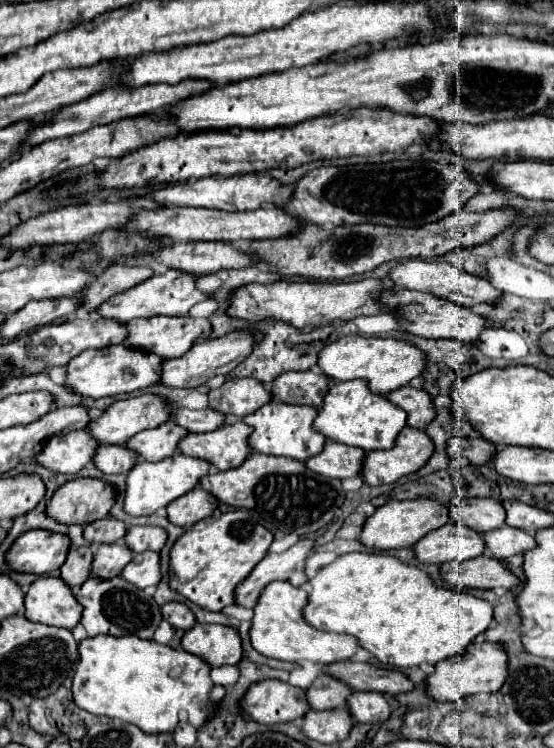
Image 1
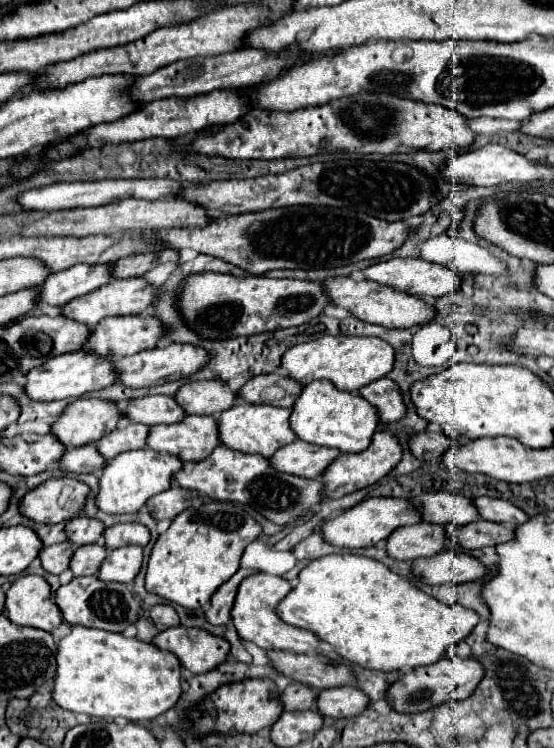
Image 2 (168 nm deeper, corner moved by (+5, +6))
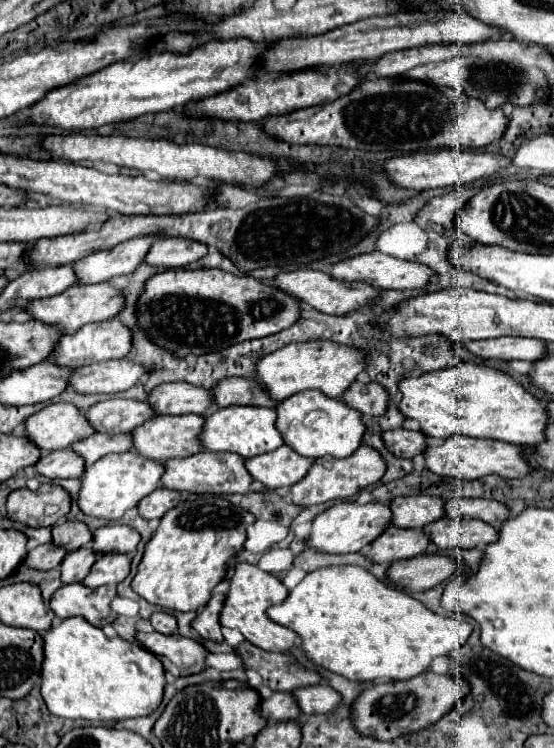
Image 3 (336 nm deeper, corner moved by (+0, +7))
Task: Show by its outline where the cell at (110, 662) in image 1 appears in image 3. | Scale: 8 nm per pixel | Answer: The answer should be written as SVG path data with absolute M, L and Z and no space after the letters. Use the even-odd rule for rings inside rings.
M83 617L63 619L43 635L41 697L51 715L63 719L121 721L143 717L161 705L165 669L157 657L121 637L107 637Z

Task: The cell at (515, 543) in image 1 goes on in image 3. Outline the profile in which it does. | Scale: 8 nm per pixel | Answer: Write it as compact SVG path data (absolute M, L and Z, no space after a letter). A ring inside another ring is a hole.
M443 517L441 521L425 525L423 533L439 549L485 547L487 541L497 539L497 529L493 525L485 525L485 521L451 519L451 517Z

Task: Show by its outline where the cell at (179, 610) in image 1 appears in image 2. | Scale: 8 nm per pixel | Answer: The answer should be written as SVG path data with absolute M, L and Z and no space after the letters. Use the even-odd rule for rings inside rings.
M158 604L158 606L152 606L150 618L152 618L152 622L154 622L156 626L160 626L160 628L180 626L180 616L178 616L178 612L176 612L170 604Z

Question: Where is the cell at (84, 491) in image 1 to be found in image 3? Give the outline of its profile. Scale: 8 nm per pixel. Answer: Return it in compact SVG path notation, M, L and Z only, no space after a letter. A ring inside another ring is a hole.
M47 483L37 491L23 487L9 493L7 519L29 527L51 527L69 513L69 507L71 497L59 485Z

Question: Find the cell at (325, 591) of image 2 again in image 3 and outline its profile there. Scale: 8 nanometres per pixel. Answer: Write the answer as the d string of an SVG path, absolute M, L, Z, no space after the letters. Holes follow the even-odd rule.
M355 565L325 567L307 573L305 579L293 591L289 591L283 603L267 609L267 615L271 621L299 635L301 649L313 665L333 671L349 681L363 681L363 683L373 683L375 679L391 679L391 681L411 679L427 671L429 663L435 657L449 655L473 631L471 623L431 613L423 603L407 597L403 591L397 591L377 581L369 571Z

